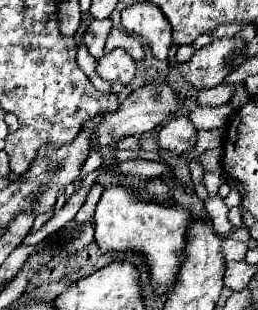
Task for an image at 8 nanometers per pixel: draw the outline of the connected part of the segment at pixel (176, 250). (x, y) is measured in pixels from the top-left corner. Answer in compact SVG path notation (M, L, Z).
M116 184L102 192L102 198L96 206L96 242L102 252L138 252L146 258L152 274L152 286L156 294L170 292L176 282L178 266L182 262L182 252L186 246L186 226L190 212L184 208L164 208L158 202L138 198L132 188Z

